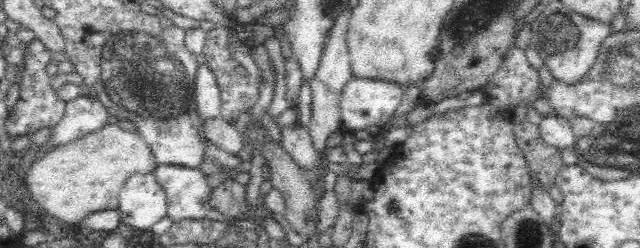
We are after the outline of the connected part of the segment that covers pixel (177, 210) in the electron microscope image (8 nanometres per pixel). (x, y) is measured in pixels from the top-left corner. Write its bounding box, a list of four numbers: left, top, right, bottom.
[155,166,227,222]

